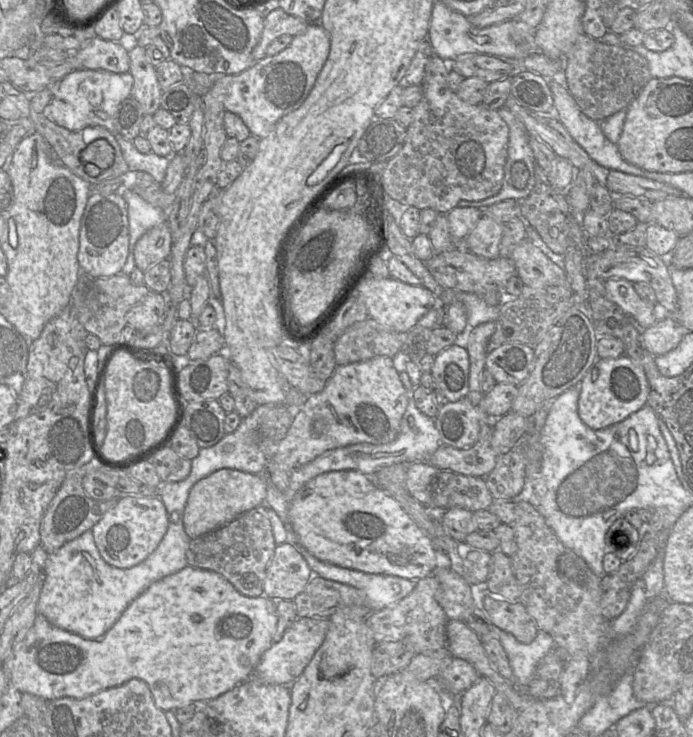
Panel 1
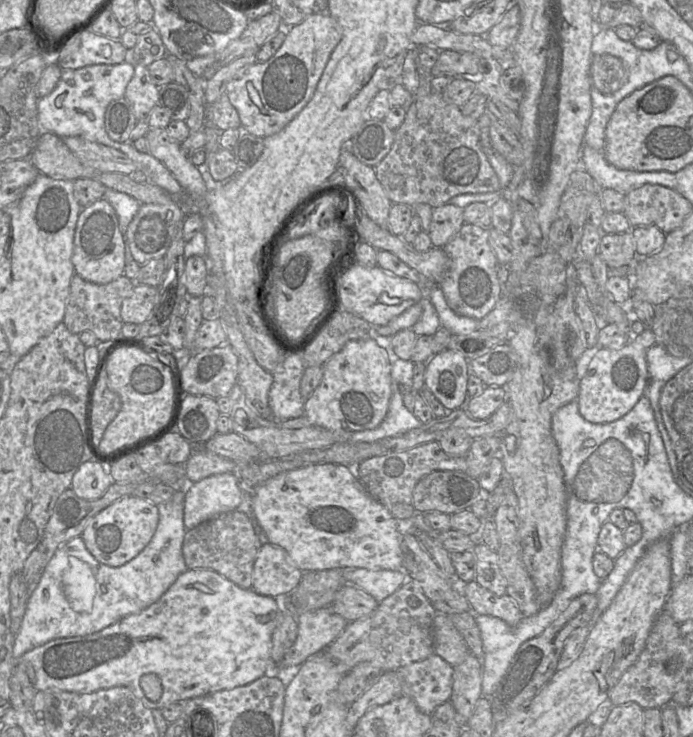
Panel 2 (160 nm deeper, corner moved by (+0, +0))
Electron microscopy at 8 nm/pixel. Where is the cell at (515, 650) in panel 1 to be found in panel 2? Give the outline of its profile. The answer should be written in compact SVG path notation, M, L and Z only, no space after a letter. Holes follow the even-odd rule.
M535 614L533 616L523 617L517 626L510 627L499 618L488 615L475 615L475 621L480 629L484 651L481 660L482 697L489 697L496 691L519 647L527 640L539 636L555 619L550 617L537 618L537 614Z

